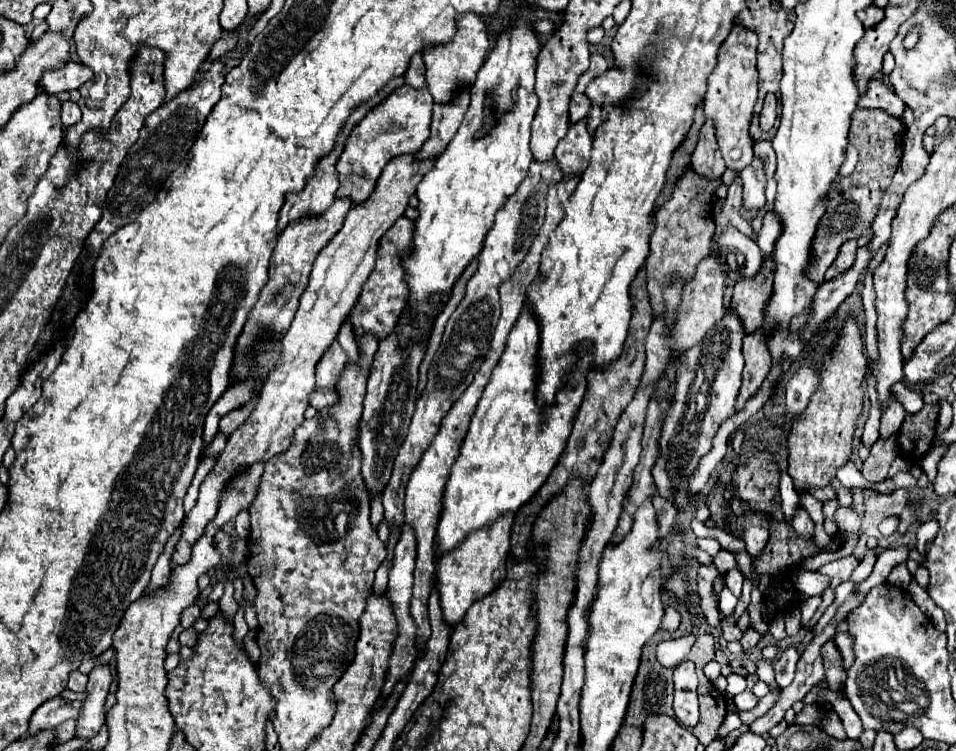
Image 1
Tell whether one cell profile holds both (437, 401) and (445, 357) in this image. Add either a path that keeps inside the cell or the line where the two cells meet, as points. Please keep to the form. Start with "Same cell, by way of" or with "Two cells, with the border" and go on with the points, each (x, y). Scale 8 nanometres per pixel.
Same cell, by way of (451, 380)

